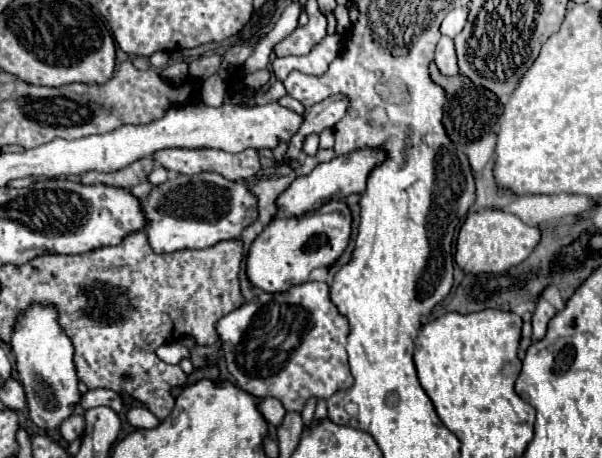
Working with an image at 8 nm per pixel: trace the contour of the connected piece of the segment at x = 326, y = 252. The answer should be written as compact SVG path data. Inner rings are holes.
M327 202L301 218L275 216L269 226L253 240L247 254L247 280L251 288L265 292L285 292L295 284L307 282L315 268L331 266L347 248L351 238L351 212L345 202Z

